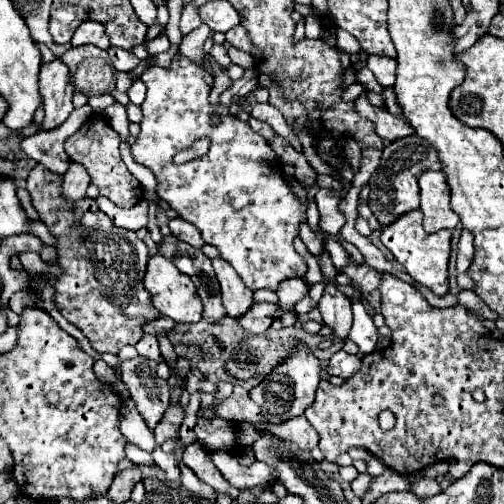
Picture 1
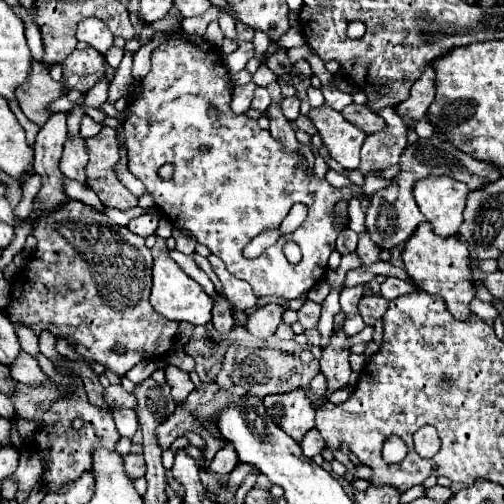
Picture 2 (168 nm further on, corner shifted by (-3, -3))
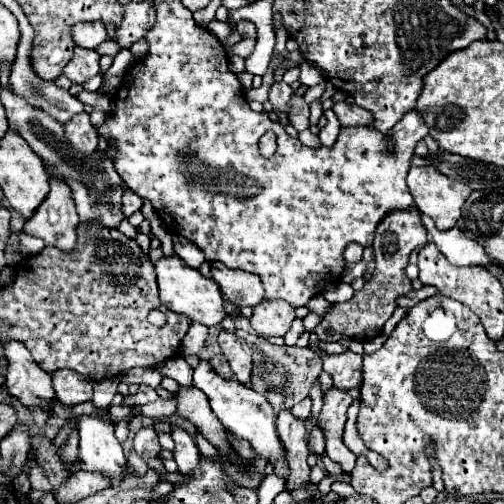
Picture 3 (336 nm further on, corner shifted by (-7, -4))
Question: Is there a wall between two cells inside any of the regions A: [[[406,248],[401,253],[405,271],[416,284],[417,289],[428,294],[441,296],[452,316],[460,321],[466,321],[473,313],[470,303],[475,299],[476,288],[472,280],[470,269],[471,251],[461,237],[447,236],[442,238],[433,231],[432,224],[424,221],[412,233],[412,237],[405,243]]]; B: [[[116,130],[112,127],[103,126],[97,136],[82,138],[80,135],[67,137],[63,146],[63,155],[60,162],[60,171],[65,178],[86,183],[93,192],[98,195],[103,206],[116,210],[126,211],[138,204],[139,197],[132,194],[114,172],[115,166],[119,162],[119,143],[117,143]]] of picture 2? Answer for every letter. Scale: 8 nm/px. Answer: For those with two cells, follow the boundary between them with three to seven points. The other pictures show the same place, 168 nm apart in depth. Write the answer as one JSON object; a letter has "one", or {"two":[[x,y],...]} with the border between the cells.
{"A":"one","B":{"two":[[85,139],[84,146],[88,156],[84,168],[86,182]]}}

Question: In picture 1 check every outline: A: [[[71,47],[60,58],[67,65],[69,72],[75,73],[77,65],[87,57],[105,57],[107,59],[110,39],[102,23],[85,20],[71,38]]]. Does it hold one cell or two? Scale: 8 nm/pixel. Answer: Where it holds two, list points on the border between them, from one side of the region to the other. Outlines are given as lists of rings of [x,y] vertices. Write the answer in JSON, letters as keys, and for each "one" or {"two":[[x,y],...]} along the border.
{"A":{"two":[[73,47],[90,43],[105,50]]}}

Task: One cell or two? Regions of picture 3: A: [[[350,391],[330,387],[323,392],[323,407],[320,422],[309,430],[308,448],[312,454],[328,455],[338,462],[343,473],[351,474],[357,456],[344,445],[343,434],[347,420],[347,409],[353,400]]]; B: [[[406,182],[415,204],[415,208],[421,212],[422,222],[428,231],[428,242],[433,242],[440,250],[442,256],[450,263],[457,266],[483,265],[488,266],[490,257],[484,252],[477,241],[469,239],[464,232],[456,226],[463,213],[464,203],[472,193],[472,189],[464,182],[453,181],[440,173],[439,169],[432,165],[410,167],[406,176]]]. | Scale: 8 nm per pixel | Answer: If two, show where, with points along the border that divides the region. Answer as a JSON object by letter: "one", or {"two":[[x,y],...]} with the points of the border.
{"A":{"two":[[319,424],[318,426],[323,432],[325,453]]},"B":{"two":[[421,214],[429,216],[440,230],[455,227]]}}

